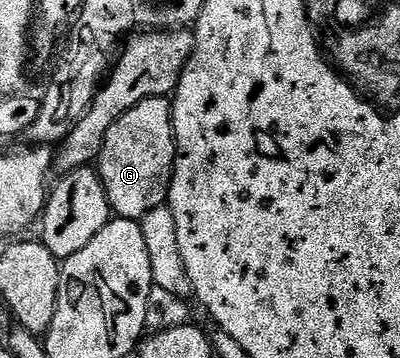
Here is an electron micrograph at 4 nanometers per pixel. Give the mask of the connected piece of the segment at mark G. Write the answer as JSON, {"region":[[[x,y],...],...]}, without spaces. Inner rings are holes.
{"region":[[[156,96],[131,106],[131,110],[120,116],[115,126],[111,126],[111,130],[107,130],[107,138],[95,161],[95,171],[105,187],[110,209],[122,220],[140,222],[151,210],[162,207],[169,199],[169,187],[176,157],[177,143],[173,133],[172,103],[164,96]]]}

